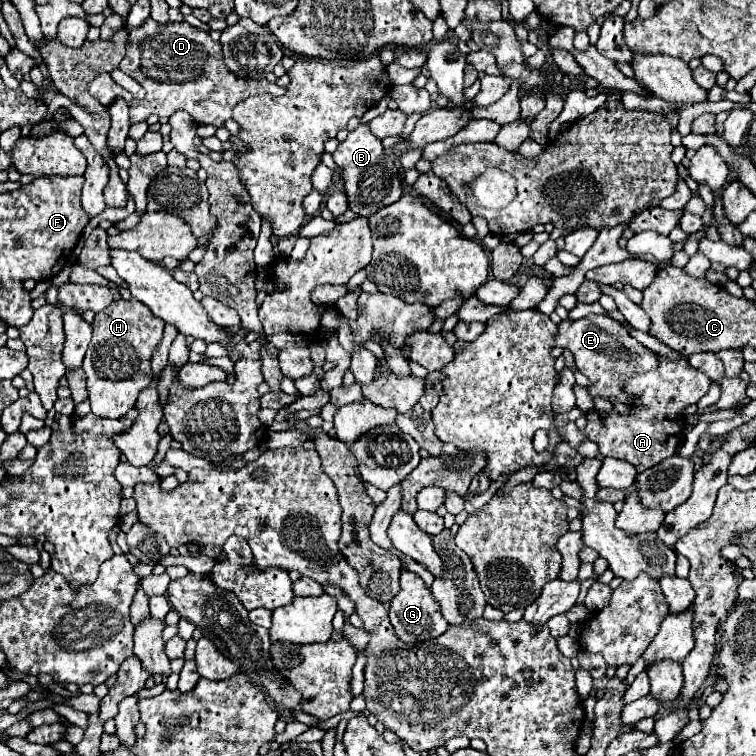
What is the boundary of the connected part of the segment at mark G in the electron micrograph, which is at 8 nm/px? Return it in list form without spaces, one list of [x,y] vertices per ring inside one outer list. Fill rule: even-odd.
[[[402,570],[400,574],[400,592],[394,596],[390,604],[390,622],[396,630],[396,636],[402,642],[424,642],[432,640],[446,632],[448,622],[444,622],[444,616],[440,614],[440,604],[434,600],[430,588],[424,584],[424,580],[408,570]]]

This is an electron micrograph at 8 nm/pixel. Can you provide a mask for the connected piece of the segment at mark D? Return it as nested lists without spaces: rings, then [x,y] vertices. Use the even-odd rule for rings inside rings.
[[[148,18],[144,26],[128,32],[126,56],[118,68],[146,90],[142,100],[132,100],[128,104],[132,124],[146,120],[150,114],[170,118],[176,110],[184,110],[196,124],[220,128],[224,120],[232,116],[232,108],[240,100],[262,93],[282,96],[286,92],[286,88],[280,88],[266,78],[236,78],[224,64],[220,42],[214,42],[208,32],[198,30],[188,22],[158,24]]]

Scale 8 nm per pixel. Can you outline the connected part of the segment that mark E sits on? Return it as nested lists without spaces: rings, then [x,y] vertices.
[[[590,314],[582,320],[562,320],[558,326],[556,346],[568,348],[574,354],[576,368],[592,382],[592,386],[588,386],[590,396],[616,398],[624,404],[632,402],[634,398],[622,390],[622,382],[628,380],[632,374],[638,374],[638,370],[656,370],[658,364],[656,354],[636,342],[628,334],[626,326],[600,314]]]

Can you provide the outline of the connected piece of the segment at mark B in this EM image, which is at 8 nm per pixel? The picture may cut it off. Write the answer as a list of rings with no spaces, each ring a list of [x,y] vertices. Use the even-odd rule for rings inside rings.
[[[360,124],[354,132],[348,134],[344,142],[332,154],[336,166],[340,168],[340,176],[344,182],[344,192],[348,196],[348,208],[356,212],[356,216],[372,216],[380,208],[396,202],[402,192],[402,176],[394,160],[382,160],[384,148],[382,142],[370,132],[368,124]]]

